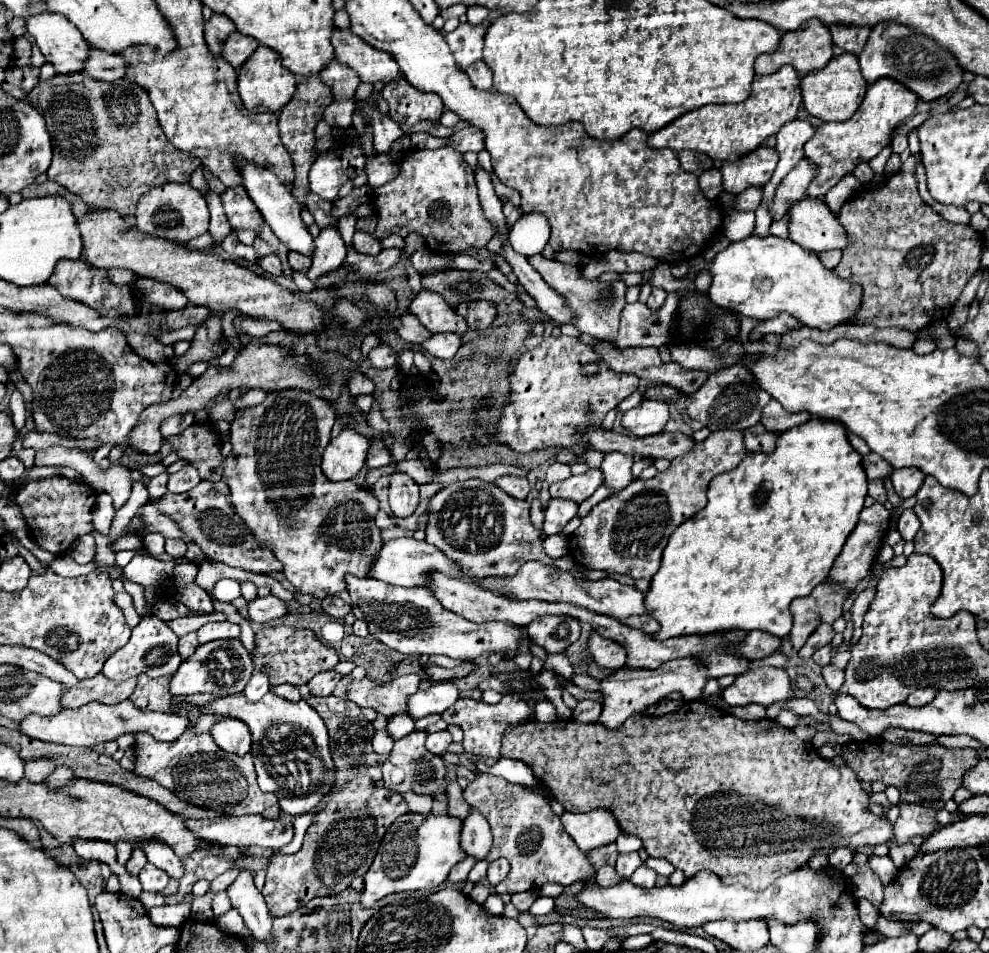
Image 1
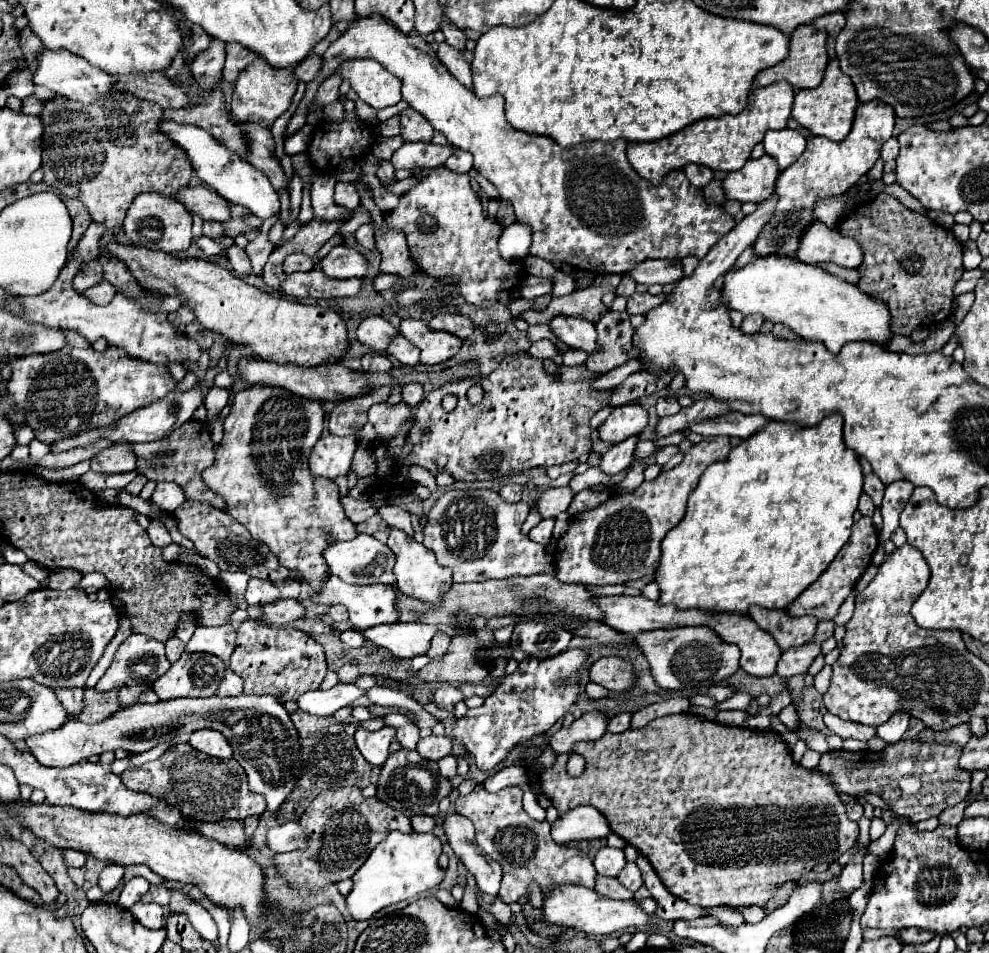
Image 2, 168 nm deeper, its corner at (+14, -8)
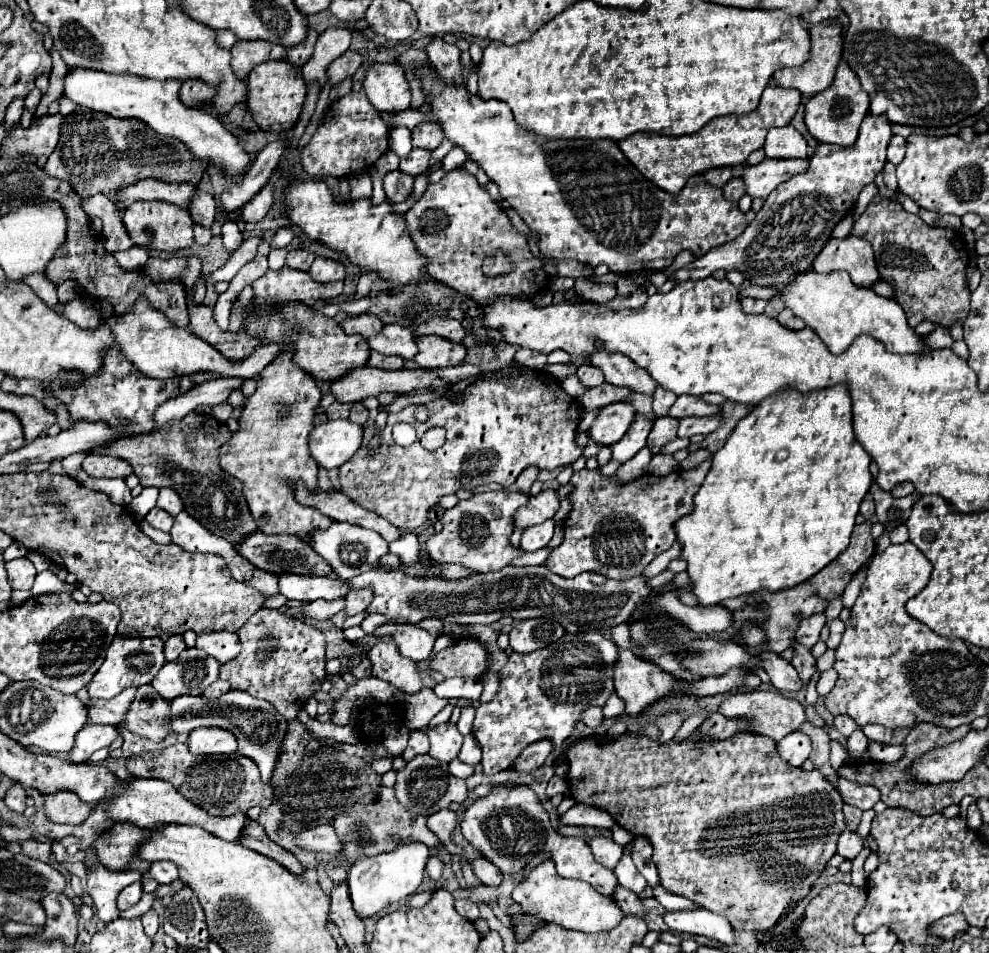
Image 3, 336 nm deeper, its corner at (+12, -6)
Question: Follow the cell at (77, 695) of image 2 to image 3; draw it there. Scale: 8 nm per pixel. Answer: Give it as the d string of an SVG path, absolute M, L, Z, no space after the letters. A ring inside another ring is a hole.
M129 687L111 700L89 700L89 704L85 706L87 718L91 724L113 724L115 726L125 718L125 712L134 698L135 687Z

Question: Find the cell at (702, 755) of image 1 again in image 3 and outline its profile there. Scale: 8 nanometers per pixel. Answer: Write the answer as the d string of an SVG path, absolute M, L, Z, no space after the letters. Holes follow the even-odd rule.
M625 732L623 736L619 736L611 742L605 742L605 744L597 742L595 738L581 738L567 750L567 760L569 760L567 786L569 786L575 802L603 808L613 816L613 820L621 828L625 828L627 832L631 832L635 836L647 838L653 844L653 862L659 870L661 886L665 890L669 890L671 894L689 898L693 902L697 902L699 906L703 906L715 914L725 916L735 930L769 930L771 926L775 926L787 906L803 900L809 894L813 882L825 870L827 860L837 852L839 834L847 828L847 824L843 824L843 810L841 810L843 800L841 800L837 788L833 788L831 782L819 770L801 772L799 768L793 768L789 762L785 762L777 754L775 740L765 738L761 734L741 732L741 734L735 734L735 736L725 738L725 740L705 742L705 740L699 740L699 734L693 732L683 742L669 740L663 744L663 742L653 740L649 736L643 736L643 734Z

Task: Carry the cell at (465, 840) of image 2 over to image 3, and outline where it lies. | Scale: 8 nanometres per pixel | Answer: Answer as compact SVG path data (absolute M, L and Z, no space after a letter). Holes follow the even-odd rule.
M481 856L481 858L473 860L471 866L473 866L475 876L477 876L485 886L499 886L499 884L501 884L503 874L501 874L501 870L499 870L491 860L487 860L487 858Z

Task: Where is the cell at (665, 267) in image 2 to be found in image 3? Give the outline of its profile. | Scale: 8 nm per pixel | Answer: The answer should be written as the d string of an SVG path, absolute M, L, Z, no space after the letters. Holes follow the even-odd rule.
M867 114L853 146L843 148L837 144L817 144L813 156L809 158L809 168L779 184L765 200L765 206L757 212L755 220L747 224L747 230L743 230L739 238L695 258L687 268L675 270L669 280L699 280L711 276L719 268L739 268L751 284L769 286L783 284L793 274L809 270L815 254L831 236L833 226L855 204L861 188L871 184L877 172L883 170L885 148L891 136L891 122L885 114Z

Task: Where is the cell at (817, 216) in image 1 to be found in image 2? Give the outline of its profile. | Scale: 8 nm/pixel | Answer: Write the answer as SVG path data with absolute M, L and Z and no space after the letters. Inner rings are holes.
M817 220L803 234L797 258L805 264L831 262L843 268L859 268L863 252L853 238L841 236L835 228L829 228Z

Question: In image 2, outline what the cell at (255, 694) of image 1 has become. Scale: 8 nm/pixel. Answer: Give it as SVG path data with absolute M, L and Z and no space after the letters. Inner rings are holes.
M227 666L227 672L225 672L225 680L221 680L219 688L217 688L217 696L237 696L243 692L243 680Z

